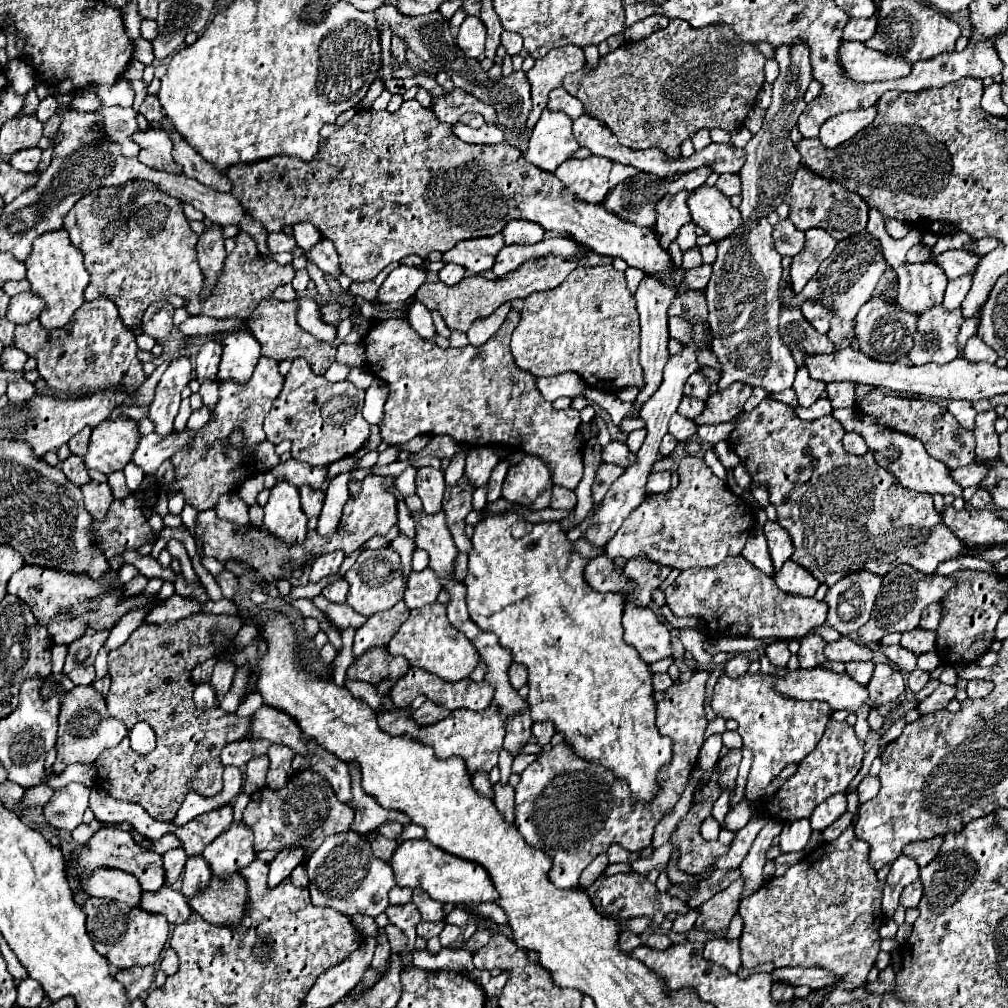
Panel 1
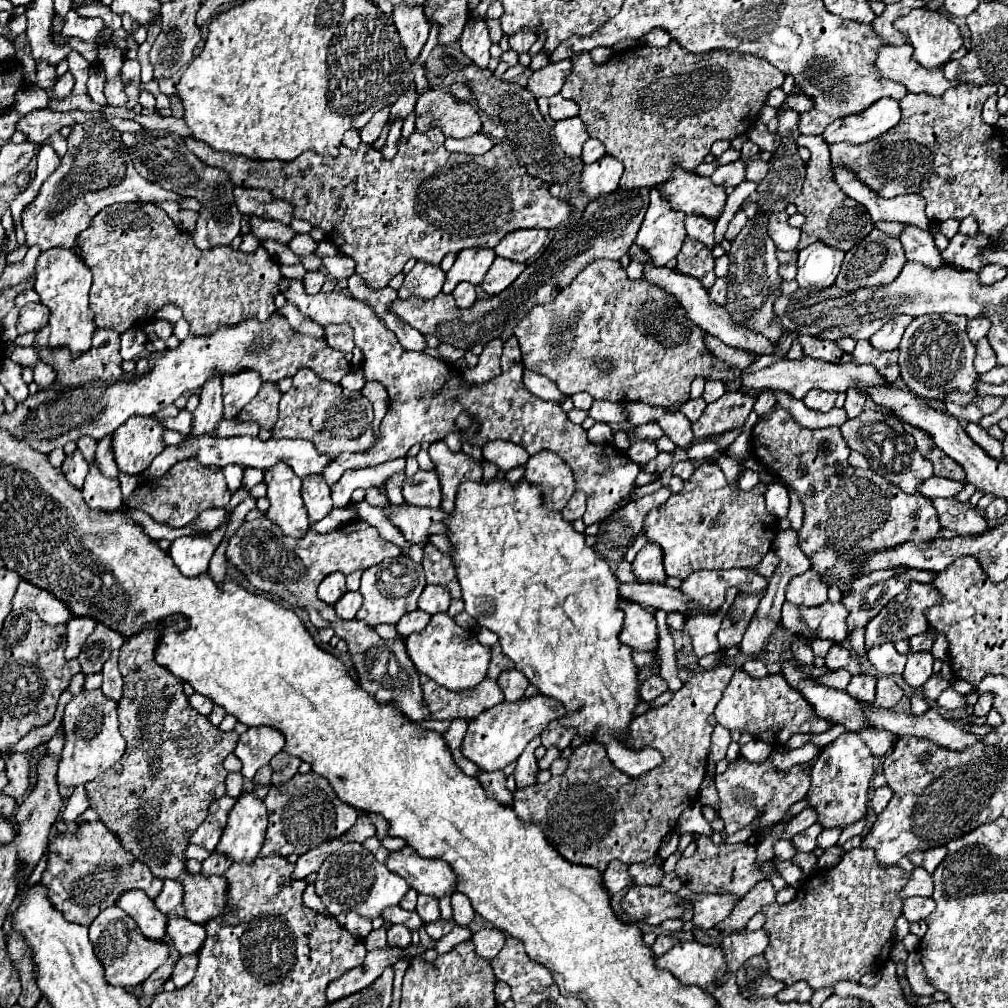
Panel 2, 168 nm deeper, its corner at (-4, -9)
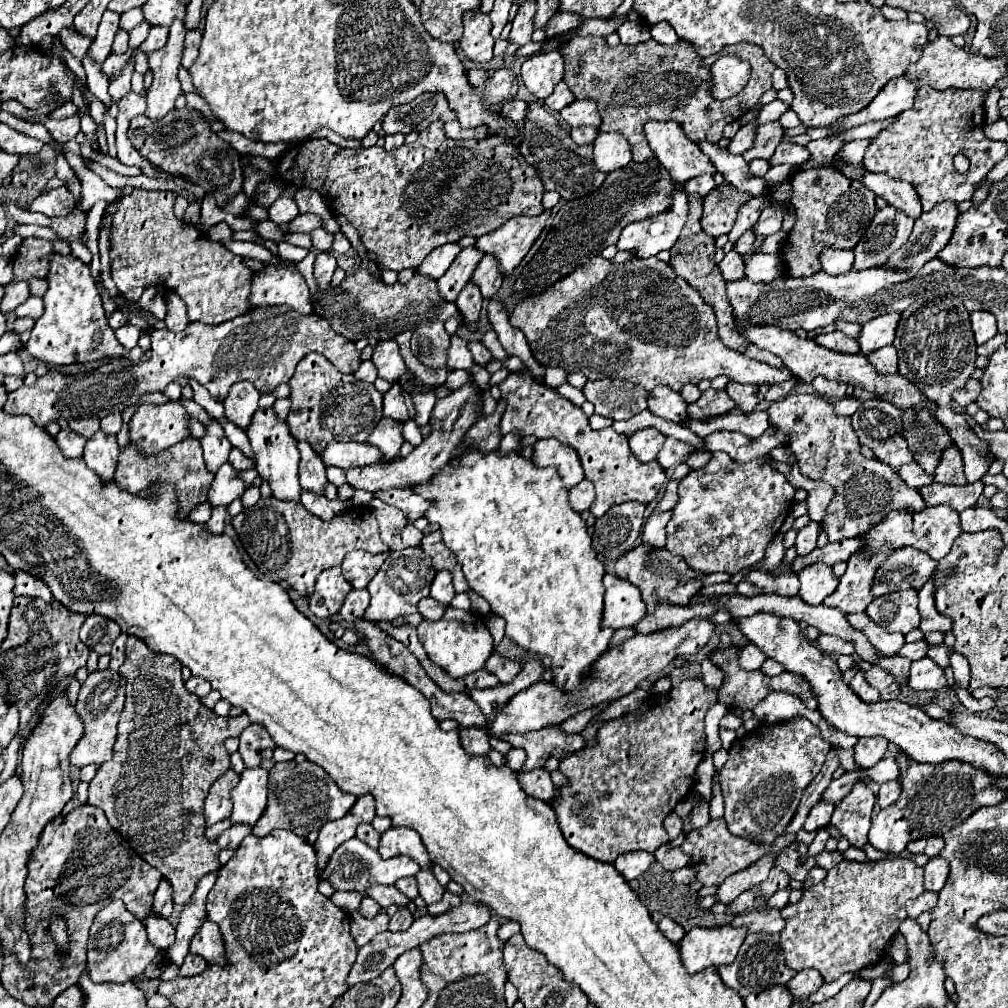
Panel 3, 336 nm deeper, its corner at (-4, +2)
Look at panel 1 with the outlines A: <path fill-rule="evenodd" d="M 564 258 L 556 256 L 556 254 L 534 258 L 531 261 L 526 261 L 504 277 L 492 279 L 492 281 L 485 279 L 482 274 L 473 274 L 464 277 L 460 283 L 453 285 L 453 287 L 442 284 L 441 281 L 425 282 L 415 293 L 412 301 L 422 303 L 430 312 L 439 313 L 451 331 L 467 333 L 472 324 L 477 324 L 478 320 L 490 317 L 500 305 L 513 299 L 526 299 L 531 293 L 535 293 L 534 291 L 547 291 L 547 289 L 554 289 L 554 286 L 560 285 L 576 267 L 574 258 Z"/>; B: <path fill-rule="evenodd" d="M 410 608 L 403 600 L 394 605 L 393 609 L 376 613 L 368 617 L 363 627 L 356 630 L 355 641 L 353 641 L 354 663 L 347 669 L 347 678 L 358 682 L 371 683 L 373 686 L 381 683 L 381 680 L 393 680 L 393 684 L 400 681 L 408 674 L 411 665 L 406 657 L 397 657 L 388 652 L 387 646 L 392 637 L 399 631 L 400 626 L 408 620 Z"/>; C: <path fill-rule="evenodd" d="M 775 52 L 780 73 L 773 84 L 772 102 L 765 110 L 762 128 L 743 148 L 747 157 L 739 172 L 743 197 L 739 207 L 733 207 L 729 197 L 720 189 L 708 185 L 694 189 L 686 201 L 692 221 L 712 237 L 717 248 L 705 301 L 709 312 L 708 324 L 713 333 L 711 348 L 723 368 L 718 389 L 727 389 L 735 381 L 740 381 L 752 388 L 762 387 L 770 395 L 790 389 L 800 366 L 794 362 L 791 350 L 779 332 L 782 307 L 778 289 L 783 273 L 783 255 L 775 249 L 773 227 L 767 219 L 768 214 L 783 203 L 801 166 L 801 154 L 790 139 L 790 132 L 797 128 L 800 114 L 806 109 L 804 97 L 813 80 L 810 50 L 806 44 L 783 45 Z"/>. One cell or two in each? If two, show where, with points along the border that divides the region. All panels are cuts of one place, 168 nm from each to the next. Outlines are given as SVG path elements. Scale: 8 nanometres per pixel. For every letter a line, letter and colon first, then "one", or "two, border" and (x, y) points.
A: one
B: two, border (386, 646), (380, 645), (368, 649), (356, 659)
C: two, border (738, 208), (741, 219), (738, 228), (727, 236), (714, 241)

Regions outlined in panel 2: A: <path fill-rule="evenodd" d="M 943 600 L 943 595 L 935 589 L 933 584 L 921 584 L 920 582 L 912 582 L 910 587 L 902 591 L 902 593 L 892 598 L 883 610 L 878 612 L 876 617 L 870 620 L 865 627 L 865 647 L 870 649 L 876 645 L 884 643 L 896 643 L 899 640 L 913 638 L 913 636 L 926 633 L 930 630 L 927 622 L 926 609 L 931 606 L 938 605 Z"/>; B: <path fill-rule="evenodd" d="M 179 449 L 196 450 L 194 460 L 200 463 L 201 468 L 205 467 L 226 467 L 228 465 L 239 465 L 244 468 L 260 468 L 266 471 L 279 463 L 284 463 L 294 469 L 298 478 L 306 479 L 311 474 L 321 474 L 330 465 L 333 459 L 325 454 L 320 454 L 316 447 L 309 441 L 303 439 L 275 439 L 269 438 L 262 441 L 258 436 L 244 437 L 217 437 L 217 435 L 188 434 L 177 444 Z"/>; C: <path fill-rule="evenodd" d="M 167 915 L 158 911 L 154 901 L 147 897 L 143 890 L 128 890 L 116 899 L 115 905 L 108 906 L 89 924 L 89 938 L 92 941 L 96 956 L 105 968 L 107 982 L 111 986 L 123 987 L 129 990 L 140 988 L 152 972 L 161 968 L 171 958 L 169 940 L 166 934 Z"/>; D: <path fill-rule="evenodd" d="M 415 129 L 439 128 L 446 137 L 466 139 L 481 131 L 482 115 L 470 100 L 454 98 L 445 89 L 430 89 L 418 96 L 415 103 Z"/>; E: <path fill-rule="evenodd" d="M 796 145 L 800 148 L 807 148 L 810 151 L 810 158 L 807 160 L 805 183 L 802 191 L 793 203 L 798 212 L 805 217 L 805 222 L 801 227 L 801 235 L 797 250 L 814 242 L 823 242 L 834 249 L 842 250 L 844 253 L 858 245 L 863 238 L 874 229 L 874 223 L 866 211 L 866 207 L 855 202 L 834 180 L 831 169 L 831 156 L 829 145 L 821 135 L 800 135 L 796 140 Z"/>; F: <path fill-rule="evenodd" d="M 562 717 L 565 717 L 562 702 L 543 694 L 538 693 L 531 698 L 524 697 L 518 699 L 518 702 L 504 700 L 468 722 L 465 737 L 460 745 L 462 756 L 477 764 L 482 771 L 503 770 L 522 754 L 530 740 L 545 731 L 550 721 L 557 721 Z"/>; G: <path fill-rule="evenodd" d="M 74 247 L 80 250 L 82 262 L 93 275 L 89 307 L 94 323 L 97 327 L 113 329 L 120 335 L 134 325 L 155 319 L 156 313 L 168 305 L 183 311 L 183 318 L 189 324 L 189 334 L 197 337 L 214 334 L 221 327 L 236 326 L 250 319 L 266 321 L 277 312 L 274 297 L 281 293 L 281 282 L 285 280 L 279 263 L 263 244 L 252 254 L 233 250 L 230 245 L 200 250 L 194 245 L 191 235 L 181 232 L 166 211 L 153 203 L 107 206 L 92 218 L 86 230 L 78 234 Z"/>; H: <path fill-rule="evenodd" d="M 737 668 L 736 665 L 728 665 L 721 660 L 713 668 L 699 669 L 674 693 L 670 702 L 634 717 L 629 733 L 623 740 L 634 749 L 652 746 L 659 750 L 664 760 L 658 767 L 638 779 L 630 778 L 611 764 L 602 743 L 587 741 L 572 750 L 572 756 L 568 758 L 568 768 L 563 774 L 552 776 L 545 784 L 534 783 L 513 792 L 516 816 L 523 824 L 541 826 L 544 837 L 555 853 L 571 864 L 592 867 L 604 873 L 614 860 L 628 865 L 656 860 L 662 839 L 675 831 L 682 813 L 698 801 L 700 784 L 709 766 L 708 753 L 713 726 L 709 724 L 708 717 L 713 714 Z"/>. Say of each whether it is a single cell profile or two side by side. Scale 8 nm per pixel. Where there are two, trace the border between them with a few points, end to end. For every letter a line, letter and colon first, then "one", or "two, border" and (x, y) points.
A: one
B: one
C: two, border (115, 905), (151, 940), (165, 939)
D: one
E: one
F: one
G: one
H: one

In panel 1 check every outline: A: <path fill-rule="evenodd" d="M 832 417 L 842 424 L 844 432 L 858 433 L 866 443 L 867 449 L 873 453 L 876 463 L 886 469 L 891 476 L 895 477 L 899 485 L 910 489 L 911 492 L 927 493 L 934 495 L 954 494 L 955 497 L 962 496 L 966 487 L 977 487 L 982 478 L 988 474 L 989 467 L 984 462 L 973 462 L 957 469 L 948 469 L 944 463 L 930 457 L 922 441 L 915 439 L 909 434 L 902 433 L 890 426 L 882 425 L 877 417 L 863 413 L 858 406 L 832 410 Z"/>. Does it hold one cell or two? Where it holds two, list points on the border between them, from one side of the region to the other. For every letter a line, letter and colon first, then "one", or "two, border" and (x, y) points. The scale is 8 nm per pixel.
A: two, border (949, 469), (949, 476), (962, 490)

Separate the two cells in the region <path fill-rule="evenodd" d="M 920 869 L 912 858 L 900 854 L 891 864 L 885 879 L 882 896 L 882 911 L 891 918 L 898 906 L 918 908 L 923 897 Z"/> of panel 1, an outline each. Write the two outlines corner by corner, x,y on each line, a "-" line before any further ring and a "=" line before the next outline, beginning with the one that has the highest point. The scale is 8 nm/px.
904,854
893,861
883,887
882,911
885,918
894,916
903,889
920,880
920,869
912,858
=
921,880
915,881
903,889
899,898
899,906
902,906
906,909
909,908
918,908
918,904
923,897
923,886

